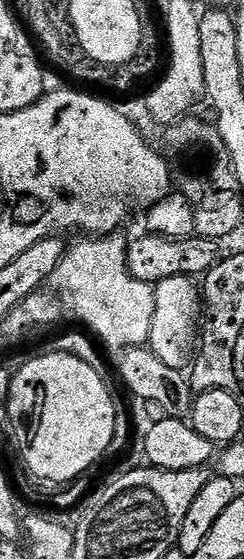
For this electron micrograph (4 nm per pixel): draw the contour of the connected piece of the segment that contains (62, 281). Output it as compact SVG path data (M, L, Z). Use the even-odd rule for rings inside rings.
M111 232L106 237L91 237L86 240L88 243L72 246L63 254L63 260L49 280L50 286L56 287L54 290L65 303L67 298L72 313L92 331L90 334L104 348L144 346L151 338L151 326L155 320L155 287L137 281L137 277L131 275L127 267L129 237L124 233Z

